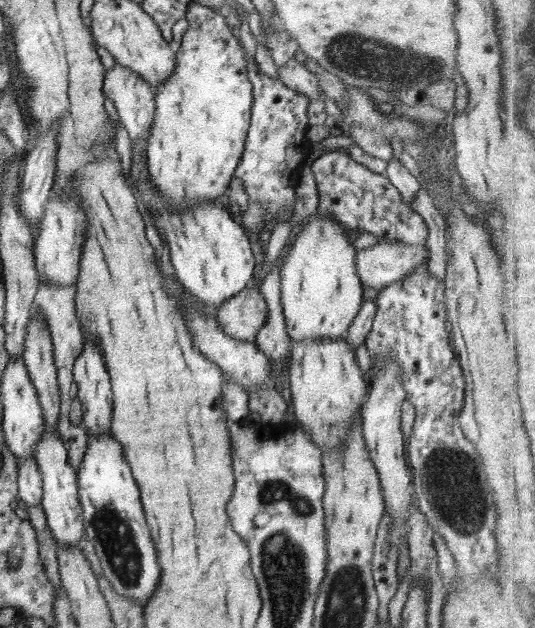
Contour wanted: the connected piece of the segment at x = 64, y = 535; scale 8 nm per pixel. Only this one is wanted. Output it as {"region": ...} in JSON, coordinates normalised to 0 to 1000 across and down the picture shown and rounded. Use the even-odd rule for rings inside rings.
{"region":[[[82,682],[79,694],[75,694],[75,704],[67,704],[67,720],[64,720],[62,732],[71,737],[71,747],[79,753],[82,787],[79,787],[77,806],[88,822],[88,833],[93,844],[97,844],[97,854],[112,869],[138,873],[138,869],[146,869],[159,844],[144,775],[144,755],[135,745],[135,739],[127,736],[127,720],[123,720],[120,709],[108,685],[90,688]]]}

